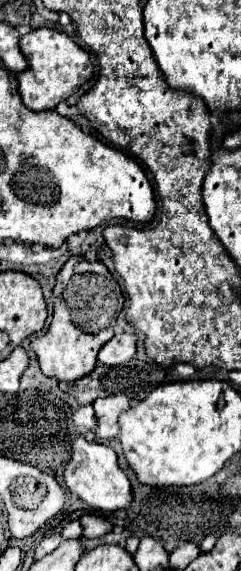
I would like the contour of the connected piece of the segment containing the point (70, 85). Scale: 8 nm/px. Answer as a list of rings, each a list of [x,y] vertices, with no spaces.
[[[38,28],[20,38],[20,50],[26,56],[30,68],[24,74],[18,74],[18,90],[22,102],[30,110],[54,110],[60,102],[68,100],[82,84],[94,76],[94,62],[86,50],[82,50],[68,34]]]

